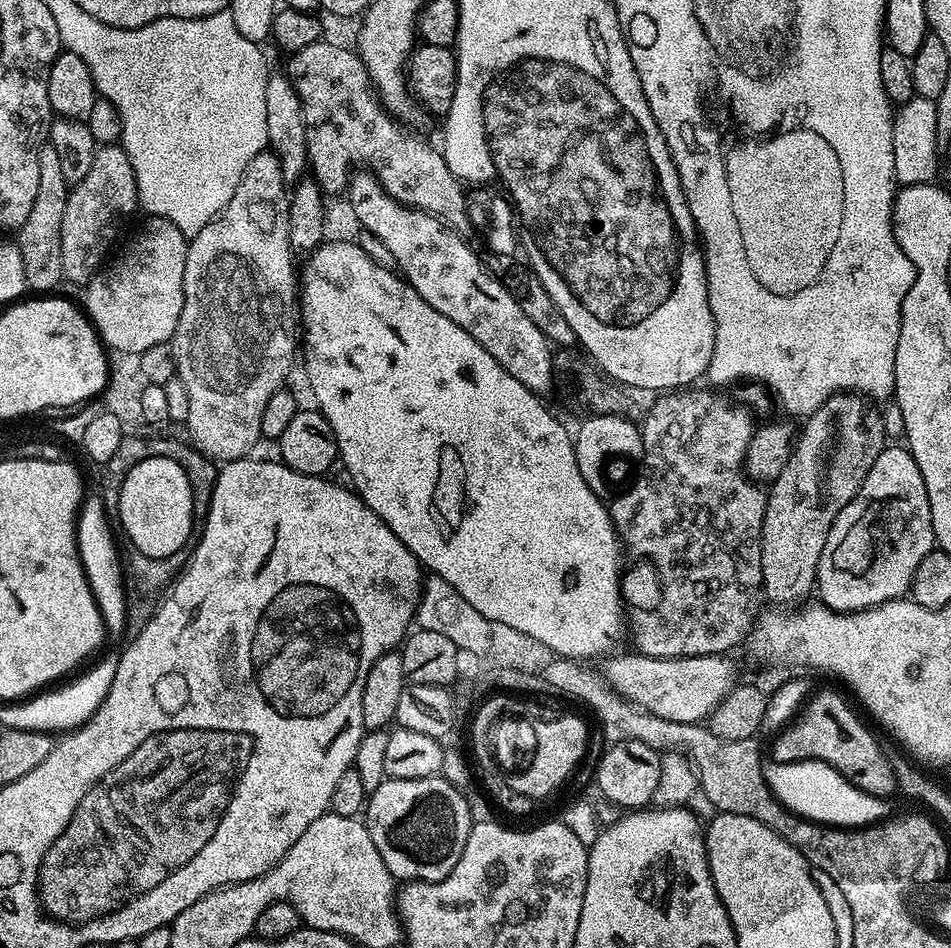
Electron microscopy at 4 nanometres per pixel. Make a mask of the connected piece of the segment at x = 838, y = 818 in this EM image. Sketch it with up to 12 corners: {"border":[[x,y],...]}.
{"border":[[821,760],[768,762],[785,808],[833,826],[889,815]]}

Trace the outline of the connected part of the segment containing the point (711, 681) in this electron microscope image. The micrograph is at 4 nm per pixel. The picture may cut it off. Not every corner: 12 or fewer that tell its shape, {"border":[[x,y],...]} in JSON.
{"border":[[727,655],[607,657],[609,685],[700,724],[737,683]]}

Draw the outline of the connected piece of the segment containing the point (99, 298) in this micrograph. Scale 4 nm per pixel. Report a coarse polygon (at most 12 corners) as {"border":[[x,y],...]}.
{"border":[[152,216],[83,289],[111,351],[169,343],[189,237]]}

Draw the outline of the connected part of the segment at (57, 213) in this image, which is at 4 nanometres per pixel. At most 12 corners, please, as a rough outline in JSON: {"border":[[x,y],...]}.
{"border":[[57,151],[38,158],[38,194],[18,229],[24,282],[64,280],[62,214],[70,186]]}

